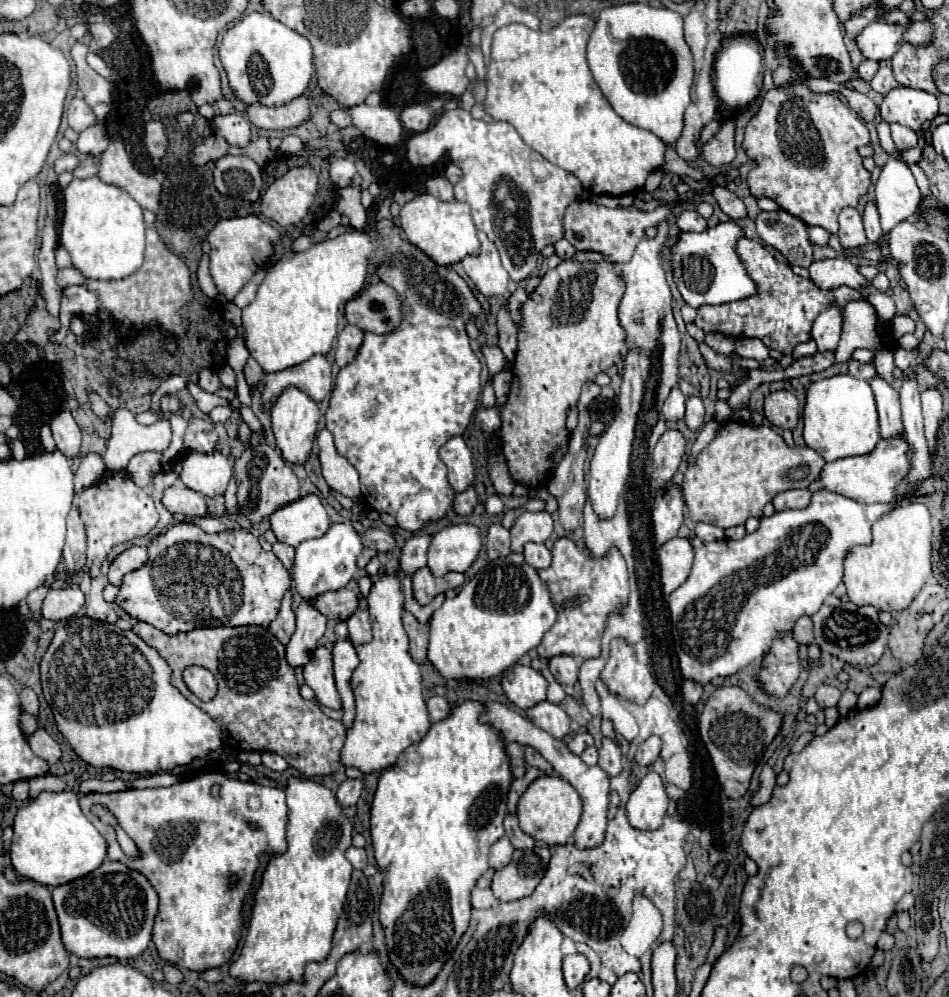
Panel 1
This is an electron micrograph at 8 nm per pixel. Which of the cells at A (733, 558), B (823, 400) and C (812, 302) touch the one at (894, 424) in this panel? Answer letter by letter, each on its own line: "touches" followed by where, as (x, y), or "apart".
A: touches (901, 413)
B: touches (876, 409)
C: apart

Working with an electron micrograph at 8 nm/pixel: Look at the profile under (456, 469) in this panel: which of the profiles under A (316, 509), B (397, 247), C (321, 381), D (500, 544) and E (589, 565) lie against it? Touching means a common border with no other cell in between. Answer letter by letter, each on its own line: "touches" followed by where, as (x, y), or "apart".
A: apart
B: touches (444, 462)
C: apart
D: apart
E: apart

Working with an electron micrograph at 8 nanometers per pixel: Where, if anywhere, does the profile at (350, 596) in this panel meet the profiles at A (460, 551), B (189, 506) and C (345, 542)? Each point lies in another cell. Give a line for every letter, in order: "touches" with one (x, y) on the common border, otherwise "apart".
A: apart
B: apart
C: touches (334, 590)

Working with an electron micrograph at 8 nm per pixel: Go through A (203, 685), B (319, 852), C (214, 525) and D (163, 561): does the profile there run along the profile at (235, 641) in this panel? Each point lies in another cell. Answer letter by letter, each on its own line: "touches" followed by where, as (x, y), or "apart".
A: touches (206, 669)
B: touches (309, 778)
C: apart
D: touches (200, 627)

